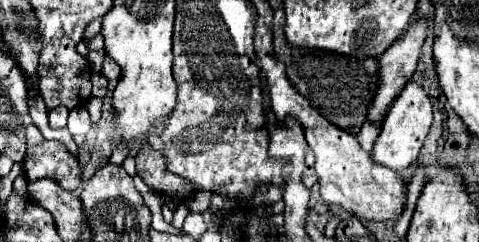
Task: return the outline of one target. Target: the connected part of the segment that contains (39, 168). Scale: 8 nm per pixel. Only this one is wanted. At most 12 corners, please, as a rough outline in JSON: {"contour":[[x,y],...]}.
{"contour":[[35,124],[25,130],[27,178],[53,178],[65,190],[81,184],[81,164]]}

